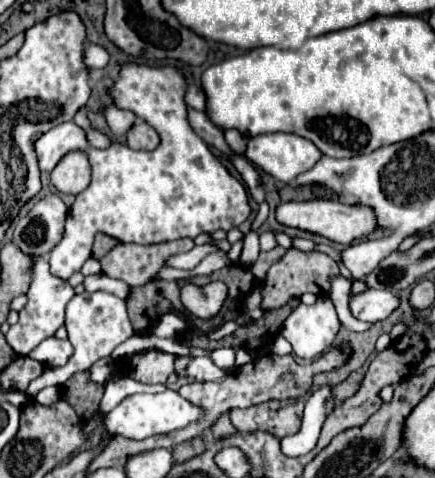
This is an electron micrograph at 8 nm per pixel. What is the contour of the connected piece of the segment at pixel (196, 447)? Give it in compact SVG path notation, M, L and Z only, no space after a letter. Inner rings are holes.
M195 438L195 440L187 440L183 444L177 444L175 448L171 448L171 454L173 454L175 462L185 462L185 460L197 456L199 452L203 452L203 448L205 448L205 440Z

